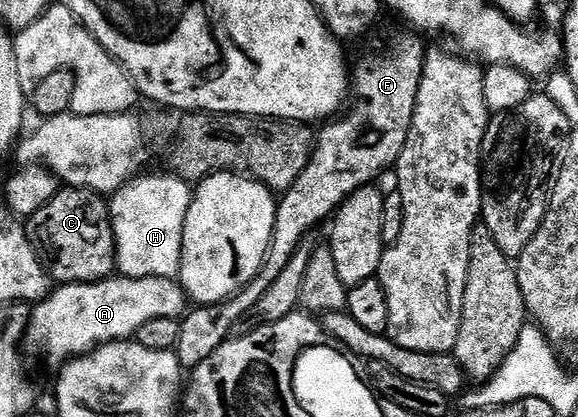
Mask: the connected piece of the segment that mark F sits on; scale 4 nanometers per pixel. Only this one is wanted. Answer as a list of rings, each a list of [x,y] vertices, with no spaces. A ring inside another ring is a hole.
[[[409,33],[397,38],[393,43],[393,48],[386,55],[377,55],[370,63],[363,64],[358,73],[356,70],[355,95],[357,91],[357,104],[354,105],[350,115],[342,114],[336,121],[326,122],[320,128],[322,131],[316,132],[313,152],[307,161],[307,169],[303,169],[303,173],[299,173],[295,185],[291,185],[288,191],[280,196],[269,252],[265,254],[265,260],[257,276],[243,290],[236,291],[232,298],[221,303],[196,306],[180,322],[179,341],[175,350],[177,360],[184,370],[192,371],[228,339],[235,321],[249,314],[254,305],[269,292],[271,284],[279,278],[279,273],[283,273],[283,269],[287,269],[293,254],[302,250],[304,243],[301,242],[308,237],[309,230],[316,223],[323,222],[325,218],[326,222],[345,200],[351,198],[360,187],[368,187],[377,181],[373,179],[379,178],[388,167],[389,170],[396,168],[399,157],[407,145],[407,137],[411,133],[411,121],[415,117],[415,101],[423,77],[426,54],[427,47],[424,47],[417,36]]]

